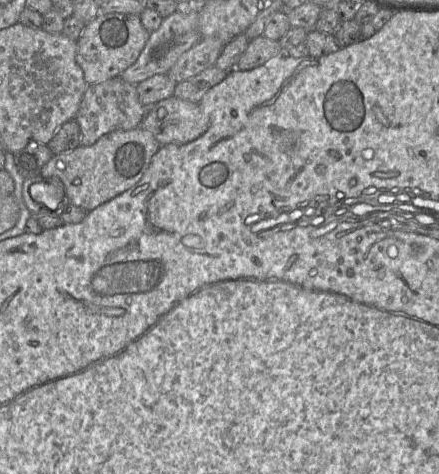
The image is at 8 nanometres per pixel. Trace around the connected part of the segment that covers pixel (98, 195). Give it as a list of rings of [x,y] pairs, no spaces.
[[[141,126],[117,130],[103,135],[91,146],[54,155],[43,167],[41,176],[62,182],[69,204],[90,212],[137,184],[161,146]]]

